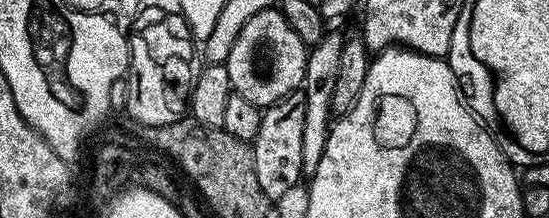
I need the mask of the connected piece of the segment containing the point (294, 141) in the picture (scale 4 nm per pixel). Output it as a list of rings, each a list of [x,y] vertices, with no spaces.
[[[302,89],[294,90],[292,94],[286,94],[281,100],[277,100],[272,106],[266,107],[261,113],[261,128],[257,128],[257,136],[253,143],[255,156],[255,171],[257,172],[257,184],[261,184],[261,192],[273,200],[279,200],[282,194],[287,194],[299,178],[304,177],[303,157],[301,156],[301,140],[305,140],[305,96]]]

